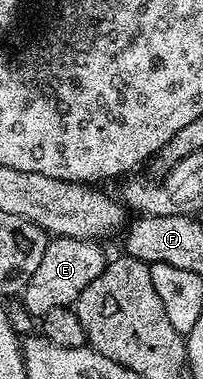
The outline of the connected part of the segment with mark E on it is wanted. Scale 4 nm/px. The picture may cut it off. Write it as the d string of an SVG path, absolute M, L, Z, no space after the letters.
M52 237L46 251L42 255L42 263L34 270L34 275L26 283L22 294L24 309L33 313L36 319L42 319L46 311L59 305L75 306L78 295L102 275L106 264L106 256L99 249L95 240L74 239L73 237Z

